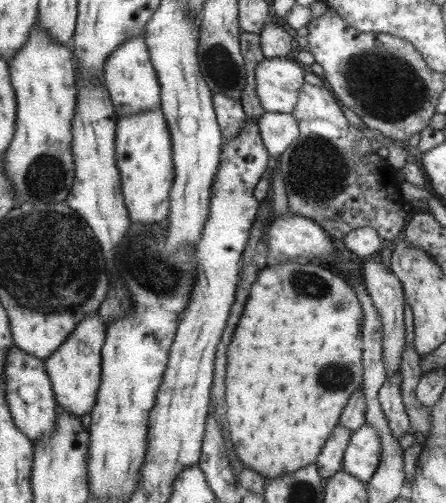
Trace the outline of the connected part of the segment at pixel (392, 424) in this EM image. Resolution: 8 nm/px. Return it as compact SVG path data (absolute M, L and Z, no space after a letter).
M395 371L385 384L379 388L377 393L378 401L381 403L381 410L387 419L387 427L397 442L411 430L411 421L405 405L403 405L401 394L401 372Z

